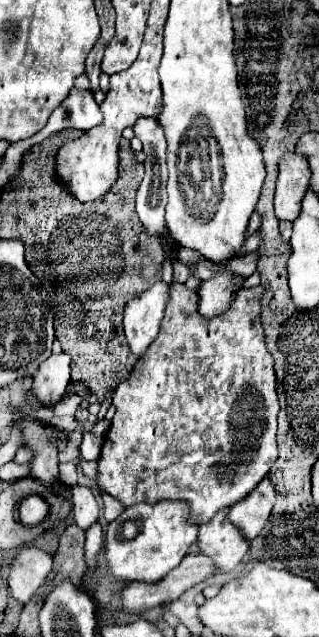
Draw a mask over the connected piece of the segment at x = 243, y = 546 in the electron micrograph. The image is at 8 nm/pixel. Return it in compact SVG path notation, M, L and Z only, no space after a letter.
M223 507L199 527L199 551L211 557L221 573L233 571L249 551L249 541L229 521L229 509L231 507Z

